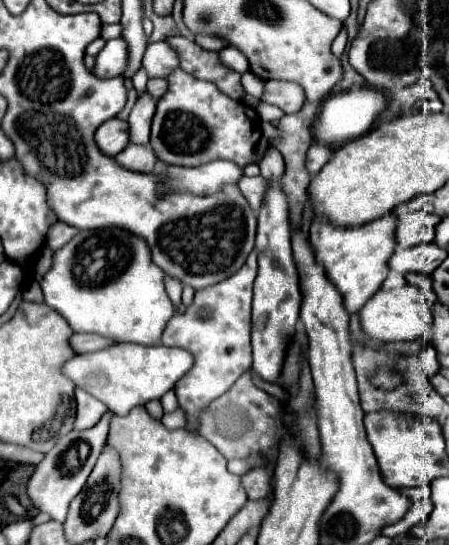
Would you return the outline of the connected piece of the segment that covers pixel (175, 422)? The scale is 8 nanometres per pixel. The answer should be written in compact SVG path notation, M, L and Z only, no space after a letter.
M181 407L173 413L164 414L161 421L167 429L184 428L187 424L186 414Z

